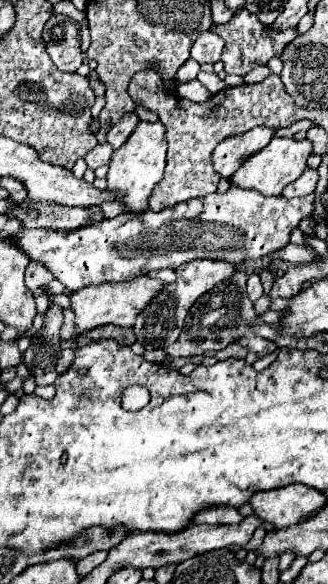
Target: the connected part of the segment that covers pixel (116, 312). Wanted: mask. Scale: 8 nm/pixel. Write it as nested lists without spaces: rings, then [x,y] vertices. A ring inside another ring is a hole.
[[[138,276],[128,282],[106,282],[106,284],[96,284],[96,286],[88,286],[78,292],[72,292],[70,308],[76,316],[74,334],[80,336],[92,328],[106,326],[106,324],[114,324],[114,326],[122,326],[122,328],[134,326],[136,314],[142,312],[142,308],[146,308],[146,304],[156,296],[158,290],[162,290],[160,280],[154,280],[148,276]]]

